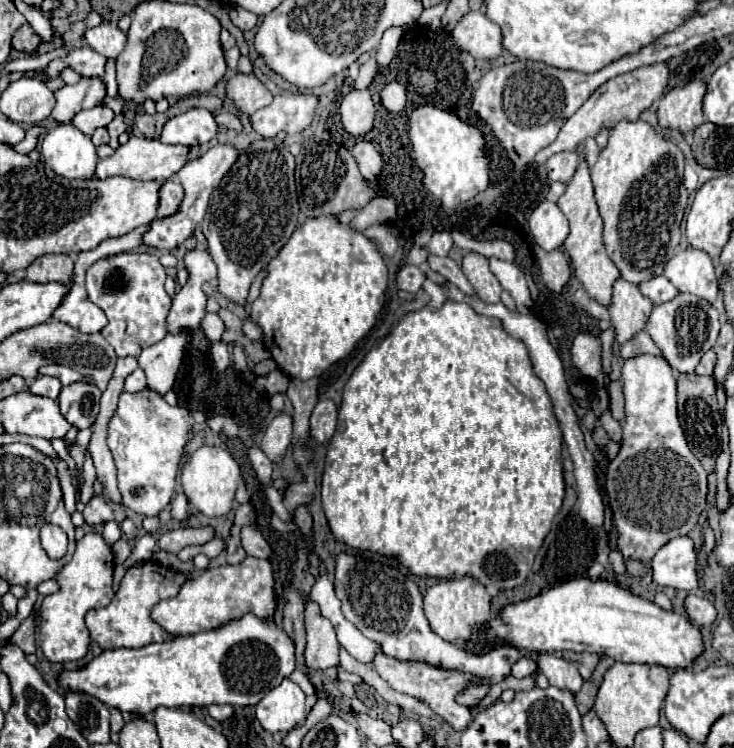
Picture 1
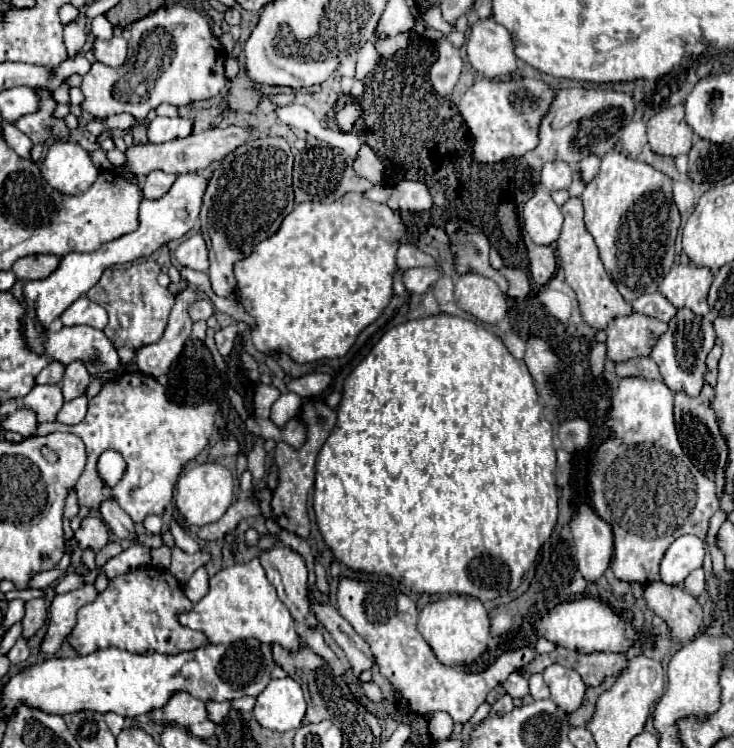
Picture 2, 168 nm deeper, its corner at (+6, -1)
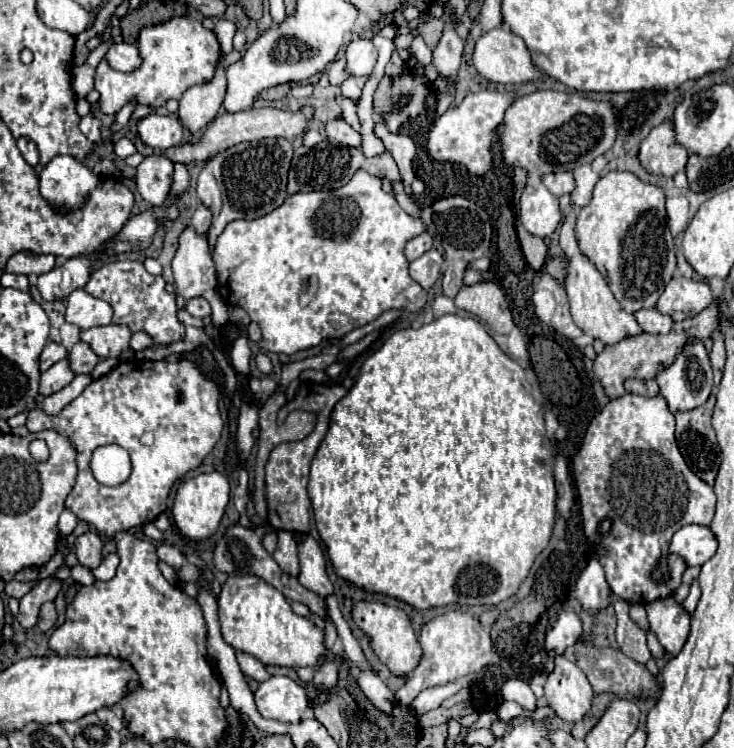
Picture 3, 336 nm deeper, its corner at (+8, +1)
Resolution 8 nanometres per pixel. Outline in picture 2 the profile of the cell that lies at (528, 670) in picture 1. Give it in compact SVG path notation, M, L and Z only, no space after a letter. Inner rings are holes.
M513 672L513 674L503 682L503 686L505 686L505 690L507 690L507 694L509 694L511 698L525 698L525 696L529 694L529 684L527 684L527 680L525 680L519 672Z

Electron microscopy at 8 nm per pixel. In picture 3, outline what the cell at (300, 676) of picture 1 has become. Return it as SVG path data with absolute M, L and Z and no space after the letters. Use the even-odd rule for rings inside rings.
M239 654L239 656L237 656L237 662L239 662L241 670L243 670L247 676L251 676L253 680L257 680L257 682L263 682L263 680L267 680L267 678L271 676L271 674L267 672L265 664L259 662L257 658L253 658L251 654Z

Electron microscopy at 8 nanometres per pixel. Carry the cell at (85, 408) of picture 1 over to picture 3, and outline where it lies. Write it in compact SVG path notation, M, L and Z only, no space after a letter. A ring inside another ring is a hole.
M85 342L75 344L73 350L69 352L69 368L73 374L89 374L97 362L99 358Z

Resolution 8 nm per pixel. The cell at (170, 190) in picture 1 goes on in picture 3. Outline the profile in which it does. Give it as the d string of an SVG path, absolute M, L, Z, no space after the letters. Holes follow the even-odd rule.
M149 156L137 166L135 182L147 204L157 206L159 202L167 202L173 184L173 164L167 162L167 158Z

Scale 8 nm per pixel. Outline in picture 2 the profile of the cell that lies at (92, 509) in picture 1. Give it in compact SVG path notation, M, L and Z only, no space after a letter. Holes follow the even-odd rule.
M87 516L83 518L81 528L75 532L75 540L81 550L93 548L95 552L99 552L109 540L109 530L99 516Z

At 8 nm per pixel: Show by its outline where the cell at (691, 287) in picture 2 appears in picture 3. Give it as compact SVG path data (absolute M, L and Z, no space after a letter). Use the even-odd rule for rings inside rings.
M671 278L663 294L657 300L657 308L669 314L673 320L695 318L701 310L711 306L715 300L713 290L707 282L697 282L691 278Z

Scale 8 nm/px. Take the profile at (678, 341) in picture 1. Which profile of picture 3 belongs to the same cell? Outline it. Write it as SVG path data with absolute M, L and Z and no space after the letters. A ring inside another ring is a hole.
M689 340L681 352L675 356L673 364L667 364L659 370L657 374L657 384L661 388L661 394L667 398L671 412L679 410L691 410L695 406L701 406L713 388L713 372L711 372L711 362L707 356L707 350L701 340Z

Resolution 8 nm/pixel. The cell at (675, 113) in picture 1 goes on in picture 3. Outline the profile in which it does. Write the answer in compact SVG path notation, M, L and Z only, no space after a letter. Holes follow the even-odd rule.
M671 120L655 126L649 136L641 142L639 160L647 172L673 176L677 170L685 168L689 154L675 138L675 126Z

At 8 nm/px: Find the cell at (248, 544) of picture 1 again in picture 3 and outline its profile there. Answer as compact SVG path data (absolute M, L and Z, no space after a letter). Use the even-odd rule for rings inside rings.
M281 530L279 532L279 542L277 548L273 552L273 560L279 564L279 568L283 572L287 572L289 576L297 576L299 574L299 556L297 556L297 544L293 540L291 532Z

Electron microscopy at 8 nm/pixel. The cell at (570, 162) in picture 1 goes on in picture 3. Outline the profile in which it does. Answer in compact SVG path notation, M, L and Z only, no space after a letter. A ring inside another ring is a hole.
M551 172L551 174L545 174L545 176L541 178L541 182L543 182L555 196L571 194L573 188L575 188L575 180L573 180L573 174L571 174L571 172Z

